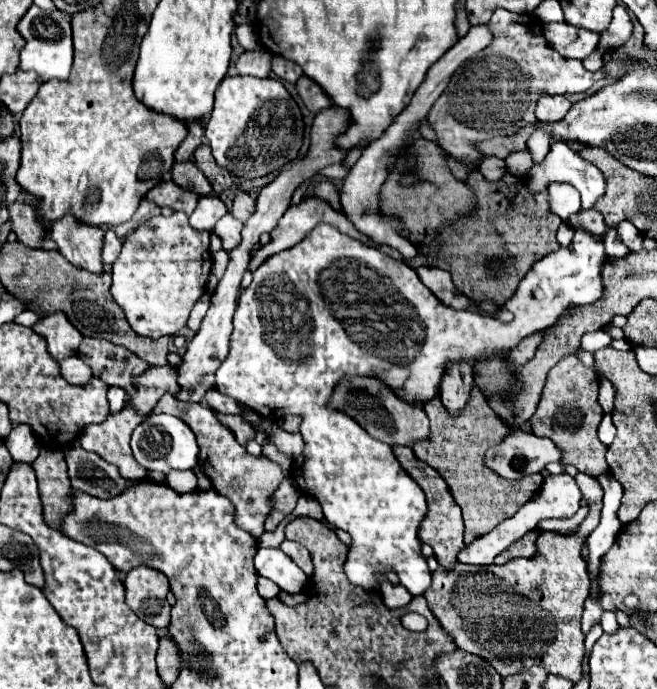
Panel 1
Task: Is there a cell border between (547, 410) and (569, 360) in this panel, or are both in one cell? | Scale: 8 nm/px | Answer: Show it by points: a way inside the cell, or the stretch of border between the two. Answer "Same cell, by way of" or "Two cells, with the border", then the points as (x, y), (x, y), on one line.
Same cell, by way of (557, 385)

